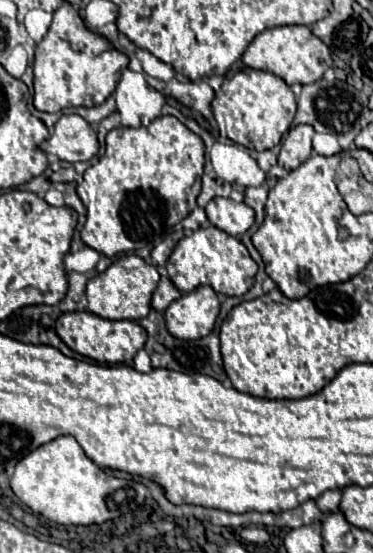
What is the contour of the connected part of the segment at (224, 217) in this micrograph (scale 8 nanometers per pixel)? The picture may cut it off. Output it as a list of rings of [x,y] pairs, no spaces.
[[[213,198],[205,212],[213,226],[231,236],[245,234],[255,222],[253,210],[245,202],[233,202],[231,198]]]

